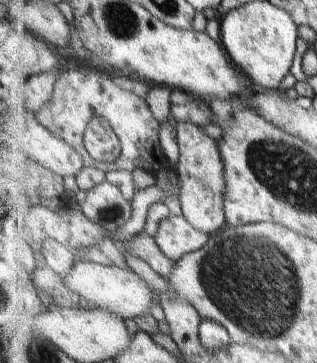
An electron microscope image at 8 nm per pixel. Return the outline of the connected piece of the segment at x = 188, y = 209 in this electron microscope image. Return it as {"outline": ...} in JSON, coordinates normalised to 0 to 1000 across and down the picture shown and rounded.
{"outline":[[[599,336],[552,339],[562,364],[565,427],[552,471],[568,488],[568,554],[577,595],[609,614],[625,636],[669,647],[719,617],[707,581],[707,532],[713,532],[713,482],[707,482],[707,433],[688,386],[669,383],[637,350]]]}

